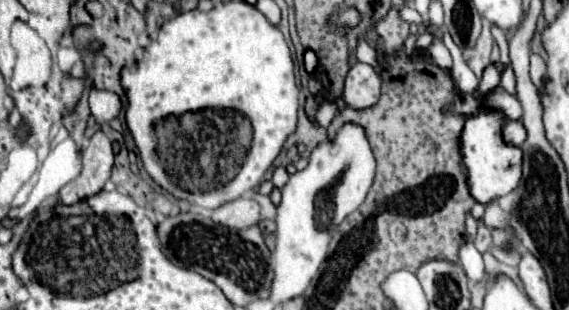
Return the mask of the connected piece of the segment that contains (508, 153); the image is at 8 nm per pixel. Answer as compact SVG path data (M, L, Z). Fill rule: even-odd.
M478 109L478 113L466 117L466 125L460 137L462 161L468 171L470 193L476 201L488 203L494 197L508 195L514 191L522 177L522 151L518 147L510 147L500 137L500 121L502 115L498 111Z

